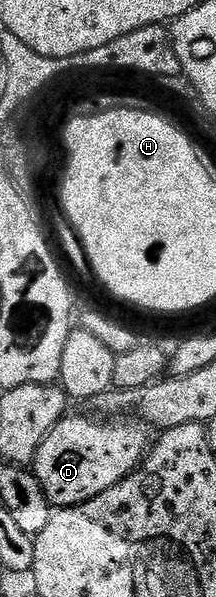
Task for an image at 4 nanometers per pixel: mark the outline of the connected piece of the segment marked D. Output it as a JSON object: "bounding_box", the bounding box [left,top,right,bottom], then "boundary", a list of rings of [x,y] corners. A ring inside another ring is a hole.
{"bounding_box":[33,417,149,507],"boundary":[[[64,417],[35,451],[33,473],[56,507],[81,507],[93,497],[113,489],[135,472],[149,450],[148,428],[135,417],[115,417],[110,421]]]}

